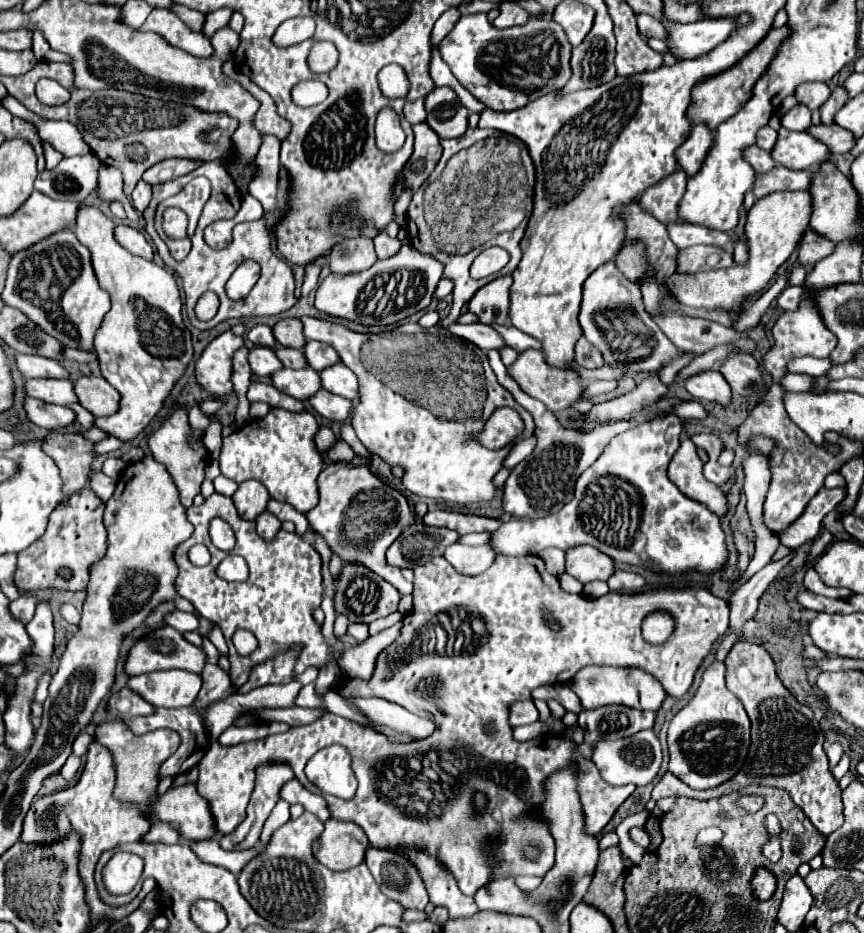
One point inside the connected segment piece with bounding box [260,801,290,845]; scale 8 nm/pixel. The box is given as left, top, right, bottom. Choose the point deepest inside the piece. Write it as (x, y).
(280, 814)

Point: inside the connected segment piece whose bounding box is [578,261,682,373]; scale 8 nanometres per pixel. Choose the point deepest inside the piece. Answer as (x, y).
(612, 317)

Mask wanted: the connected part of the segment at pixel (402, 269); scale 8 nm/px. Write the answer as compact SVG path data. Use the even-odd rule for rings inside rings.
M404 245L394 257L376 261L370 269L352 275L328 275L316 291L314 307L330 317L356 321L362 325L392 325L422 309L432 301L438 281L442 279L442 263L430 255Z

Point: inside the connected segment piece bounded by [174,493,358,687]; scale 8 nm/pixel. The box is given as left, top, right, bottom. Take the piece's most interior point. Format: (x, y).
(285, 584)

